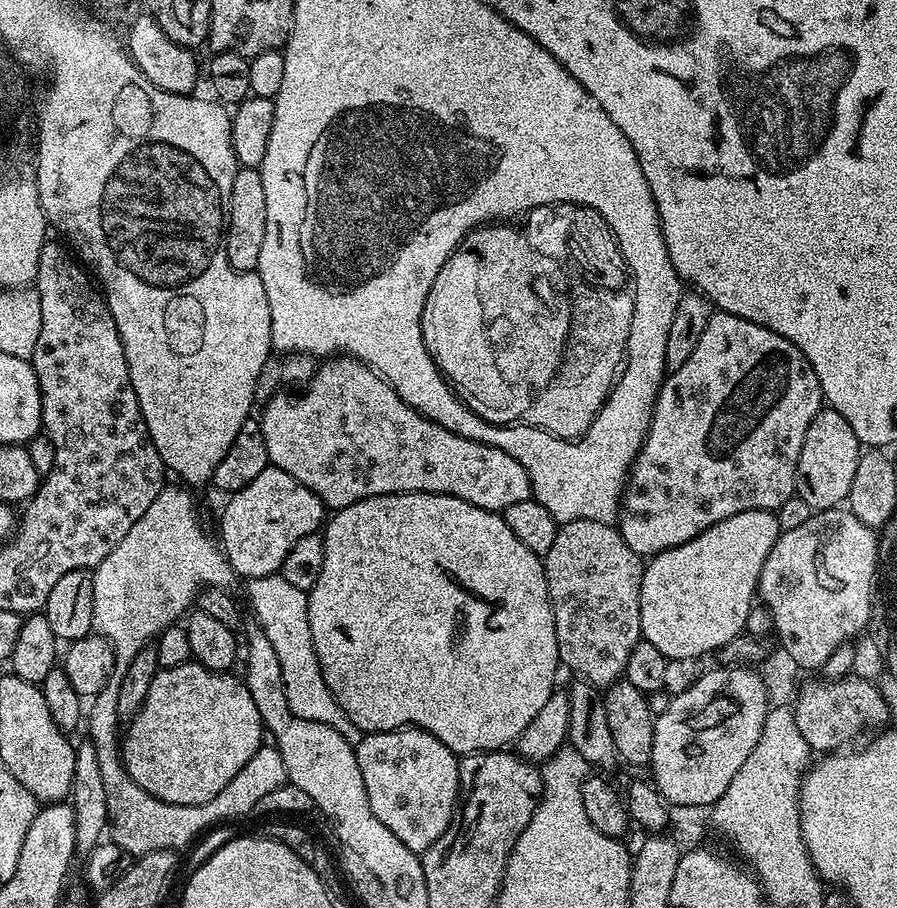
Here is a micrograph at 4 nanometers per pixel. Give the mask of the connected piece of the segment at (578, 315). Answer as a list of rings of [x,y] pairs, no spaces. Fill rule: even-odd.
[[[574,206],[574,208],[578,208],[578,210],[572,210],[572,208],[570,210],[568,208],[554,208],[558,212],[556,220],[558,220],[560,226],[554,226],[554,238],[552,238],[552,242],[546,238],[546,248],[544,250],[538,248],[534,244],[534,240],[530,240],[530,222],[528,222],[526,230],[522,228],[518,232],[510,230],[510,228],[500,228],[500,230],[486,230],[486,232],[474,234],[468,240],[468,244],[442,270],[442,274],[438,276],[438,280],[434,284],[432,296],[428,296],[426,314],[422,314],[422,338],[424,338],[424,346],[426,346],[426,356],[429,359],[428,364],[433,366],[439,381],[441,384],[444,384],[444,388],[448,389],[446,395],[452,396],[453,401],[460,404],[462,410],[467,409],[467,414],[475,416],[485,427],[498,429],[526,428],[528,426],[528,414],[540,402],[540,398],[544,398],[546,392],[554,384],[562,384],[566,380],[566,374],[570,374],[570,370],[572,370],[572,366],[576,362],[580,364],[580,362],[584,362],[586,356],[594,358],[594,356],[600,354],[600,348],[602,348],[600,346],[602,344],[600,342],[600,334],[602,334],[600,332],[600,318],[594,318],[594,314],[598,316],[600,312],[592,306],[594,296],[588,296],[588,290],[594,290],[594,294],[618,294],[618,290],[624,290],[624,294],[637,294],[636,270],[632,266],[632,261],[628,260],[628,253],[624,251],[624,244],[621,243],[620,233],[617,232],[613,219],[605,216],[604,212],[598,212],[598,210],[588,208],[588,206]],[[616,272],[618,274],[622,272],[622,280],[620,280],[622,284],[614,284],[616,290],[610,290],[608,284],[604,284],[604,282],[606,280],[614,280]]]

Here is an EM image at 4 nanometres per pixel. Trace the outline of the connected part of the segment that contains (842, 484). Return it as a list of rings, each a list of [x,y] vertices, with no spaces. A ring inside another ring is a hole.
[[[830,406],[825,407],[806,430],[805,441],[798,454],[795,495],[802,497],[816,512],[826,512],[843,505],[850,494],[854,470],[858,470],[861,455],[862,445],[854,430],[850,430],[850,422]]]

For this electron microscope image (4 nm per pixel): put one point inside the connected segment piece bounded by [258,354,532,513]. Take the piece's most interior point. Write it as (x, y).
(348, 436)

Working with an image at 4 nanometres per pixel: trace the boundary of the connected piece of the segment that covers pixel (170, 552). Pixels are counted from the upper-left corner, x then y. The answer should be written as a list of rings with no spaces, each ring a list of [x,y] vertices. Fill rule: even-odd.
[[[165,486],[160,489],[158,498],[150,502],[150,507],[146,509],[146,514],[130,526],[130,534],[106,554],[106,558],[92,572],[94,582],[94,610],[92,611],[92,626],[99,635],[108,641],[115,657],[112,666],[112,675],[109,676],[106,686],[96,696],[91,697],[89,706],[86,708],[86,728],[88,724],[87,739],[94,746],[98,754],[99,773],[102,774],[102,786],[106,788],[106,806],[108,807],[108,828],[112,836],[111,843],[122,846],[133,858],[139,858],[157,852],[158,850],[181,850],[199,832],[207,830],[211,824],[216,824],[219,820],[232,820],[235,816],[247,817],[248,804],[252,804],[252,796],[236,796],[236,784],[222,786],[222,790],[210,802],[205,804],[195,804],[194,806],[178,806],[170,802],[162,802],[154,798],[138,782],[130,778],[130,774],[124,769],[124,762],[121,753],[118,751],[118,732],[116,736],[116,723],[121,723],[122,717],[118,714],[118,690],[134,654],[138,654],[143,648],[149,647],[150,642],[166,628],[173,627],[180,615],[193,607],[196,593],[202,588],[224,588],[231,580],[234,580],[234,573],[230,562],[225,560],[224,553],[217,541],[212,540],[204,533],[204,528],[200,525],[200,520],[196,517],[196,504],[192,501],[192,496],[187,487],[171,488]]]

